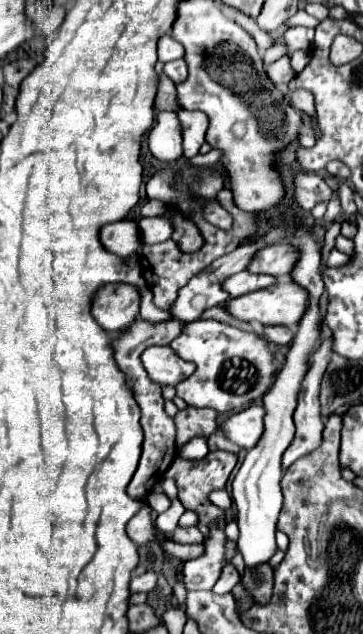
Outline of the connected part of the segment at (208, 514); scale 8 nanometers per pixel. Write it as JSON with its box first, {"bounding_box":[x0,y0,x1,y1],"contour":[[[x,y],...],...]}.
{"bounding_box":[166,451,238,525],"contour":[[[210,451],[204,459],[200,461],[188,461],[188,459],[182,459],[182,457],[176,457],[174,463],[168,467],[166,471],[166,477],[172,477],[176,481],[176,487],[178,487],[178,499],[180,503],[186,507],[186,509],[192,509],[200,515],[200,523],[208,525],[214,523],[214,519],[222,519],[222,525],[226,525],[226,515],[222,509],[214,507],[208,499],[208,495],[216,489],[224,489],[226,487],[226,481],[232,473],[232,469],[236,467],[236,461],[238,457],[234,453],[228,453],[228,451]]]}

